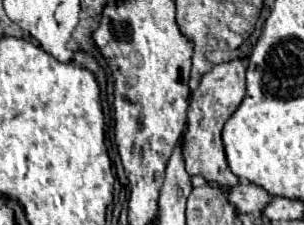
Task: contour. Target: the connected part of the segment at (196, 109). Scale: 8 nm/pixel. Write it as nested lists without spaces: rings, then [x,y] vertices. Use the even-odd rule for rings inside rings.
[[[231,59],[225,63],[217,63],[211,67],[211,71],[207,71],[201,77],[199,87],[193,91],[191,105],[187,107],[187,129],[183,133],[183,145],[181,145],[185,169],[191,177],[201,175],[205,181],[217,181],[221,185],[239,183],[239,179],[227,167],[221,143],[221,129],[245,97],[245,71],[247,71],[245,59]]]

